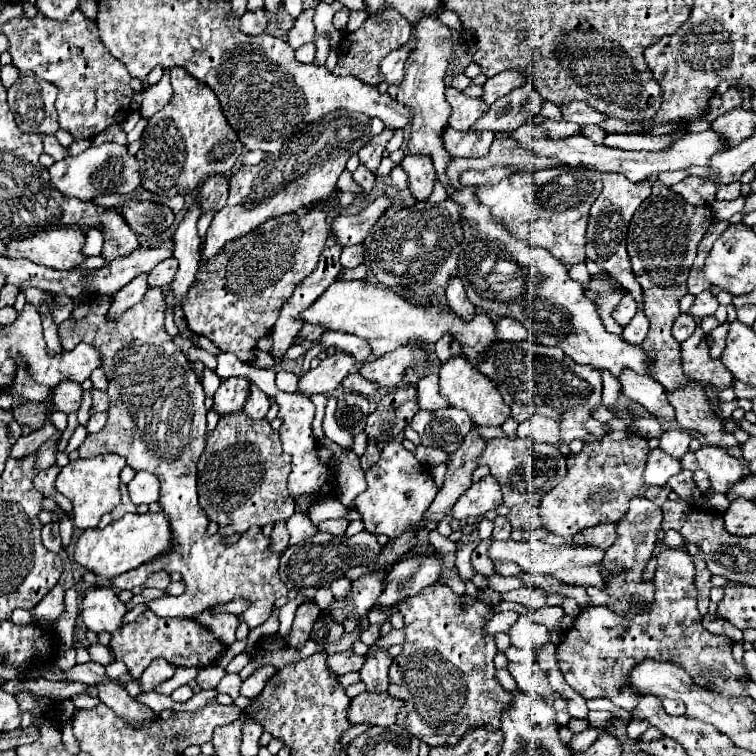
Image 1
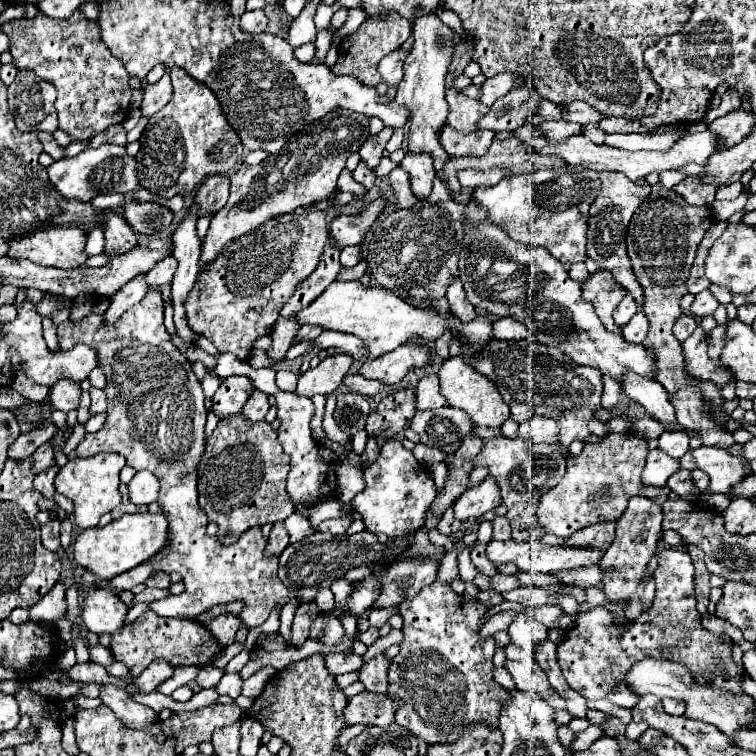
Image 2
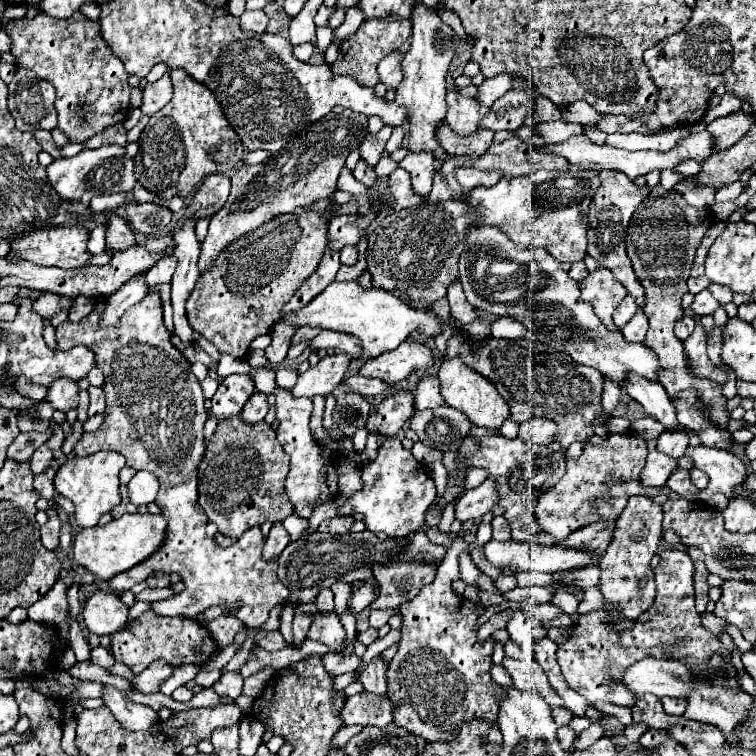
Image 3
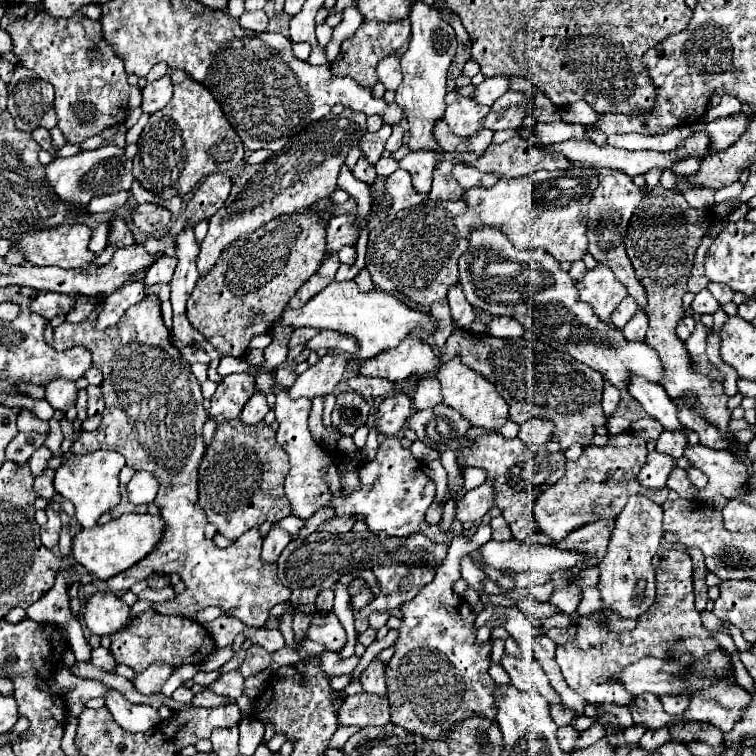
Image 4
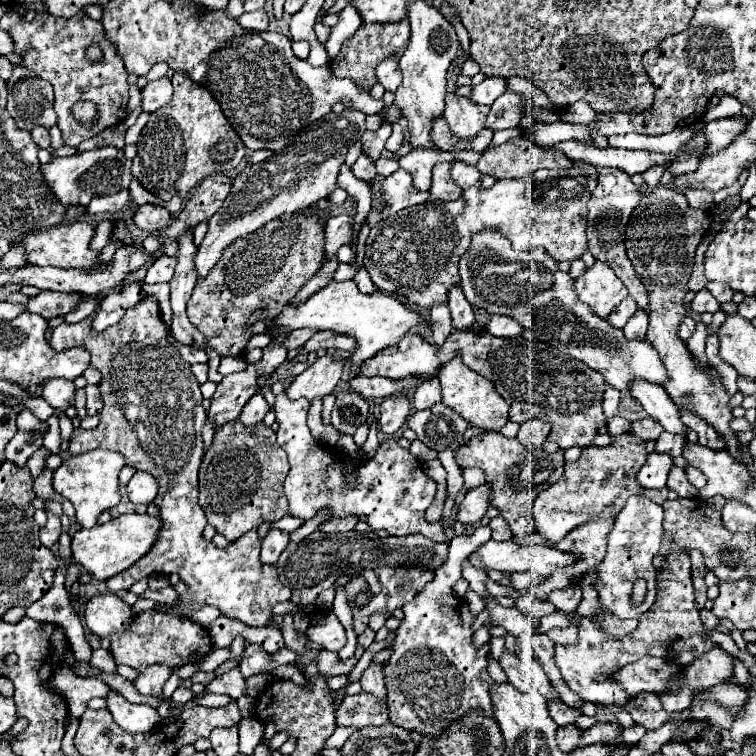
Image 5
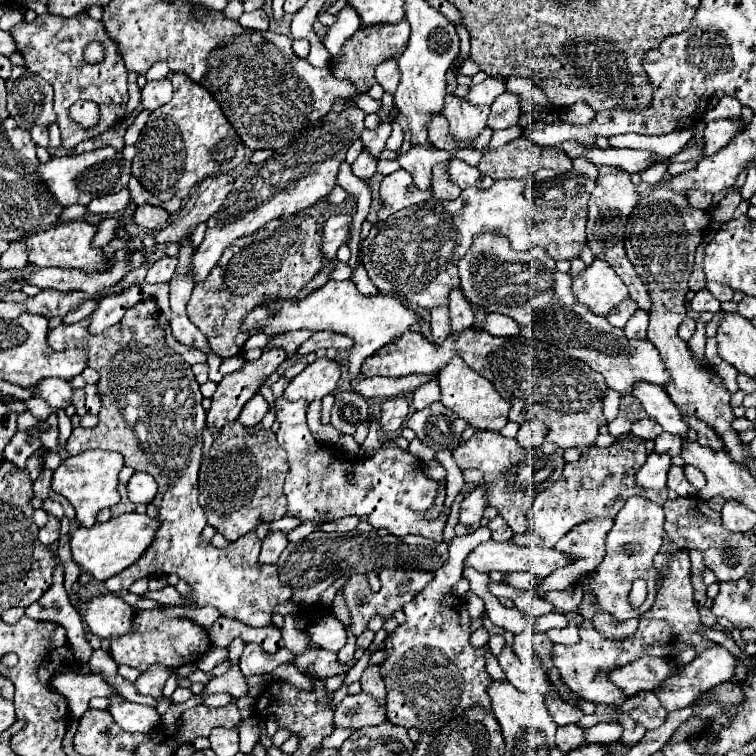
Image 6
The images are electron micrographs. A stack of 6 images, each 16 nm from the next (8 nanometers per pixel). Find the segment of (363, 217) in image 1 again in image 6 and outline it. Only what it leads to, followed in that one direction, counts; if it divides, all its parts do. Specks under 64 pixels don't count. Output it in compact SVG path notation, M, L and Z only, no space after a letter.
M330 216L324 224L322 224L322 244L320 244L320 252L324 260L334 260L336 258L336 250L340 248L340 244L346 244L346 234L348 234L348 224L352 222L352 216Z

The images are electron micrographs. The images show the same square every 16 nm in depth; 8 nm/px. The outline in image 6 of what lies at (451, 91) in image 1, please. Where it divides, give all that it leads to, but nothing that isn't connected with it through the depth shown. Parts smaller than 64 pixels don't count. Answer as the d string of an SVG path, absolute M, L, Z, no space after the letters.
M448 94L444 104L444 116L450 122L450 134L456 140L456 144L474 148L474 140L486 128L488 112L490 112L490 106L476 108L468 104L464 98Z

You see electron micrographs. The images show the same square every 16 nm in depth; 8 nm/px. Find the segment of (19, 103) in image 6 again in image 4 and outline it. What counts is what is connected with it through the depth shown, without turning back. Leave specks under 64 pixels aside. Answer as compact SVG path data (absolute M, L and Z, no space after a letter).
M22 66L14 68L14 76L8 82L8 112L16 120L16 128L30 132L32 128L38 128L38 126L42 126L46 130L56 126L56 112L54 112L52 102L54 102L52 84L34 76L32 70L26 70Z

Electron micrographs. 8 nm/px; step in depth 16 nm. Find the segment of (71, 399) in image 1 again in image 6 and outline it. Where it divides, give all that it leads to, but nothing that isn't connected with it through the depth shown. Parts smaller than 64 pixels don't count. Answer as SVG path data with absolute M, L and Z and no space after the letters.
M46 378L38 380L34 386L34 398L42 398L50 408L66 408L70 404L72 386L66 380Z

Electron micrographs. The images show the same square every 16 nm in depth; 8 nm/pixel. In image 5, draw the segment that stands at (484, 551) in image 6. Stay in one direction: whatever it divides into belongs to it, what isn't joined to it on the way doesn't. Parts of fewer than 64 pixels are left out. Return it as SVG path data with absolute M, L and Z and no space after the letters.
M488 540L480 548L476 548L468 562L482 570L500 570L500 572L536 572L542 576L550 576L556 568L574 564L574 556L560 552L556 548L544 548L544 546L520 546L512 540L508 542L496 542Z

